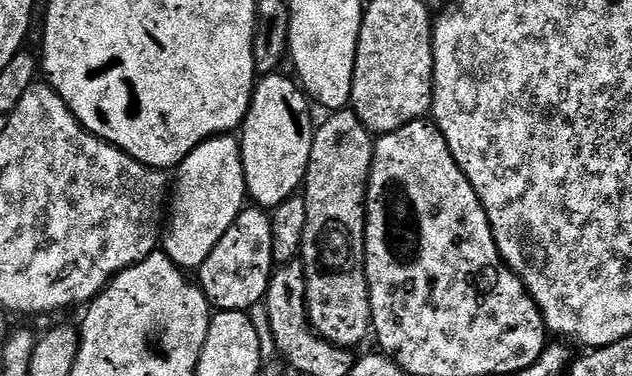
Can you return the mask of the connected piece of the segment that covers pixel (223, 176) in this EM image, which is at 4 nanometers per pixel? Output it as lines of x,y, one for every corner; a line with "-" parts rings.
230,134
213,136
193,148
177,165
177,172
178,177
172,180
174,197
168,200
170,221
164,224
164,251
179,268
198,270
248,204
239,141

